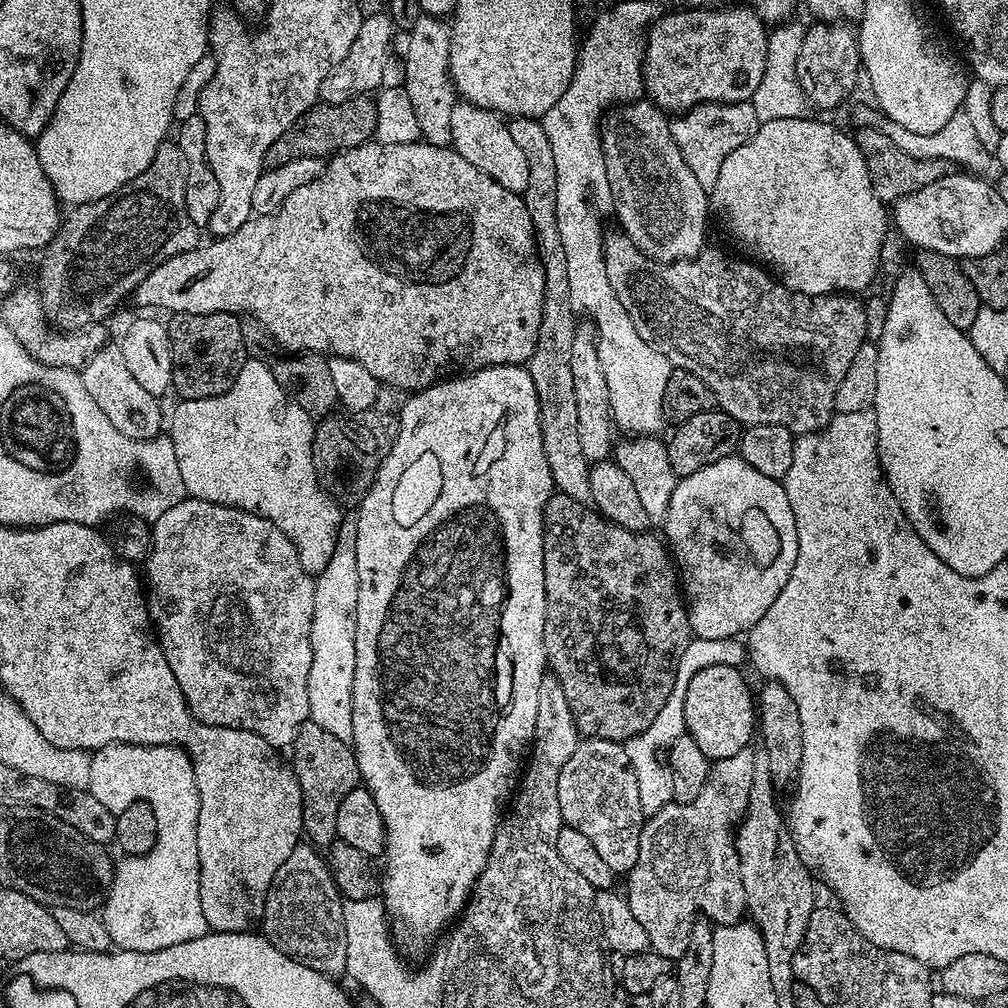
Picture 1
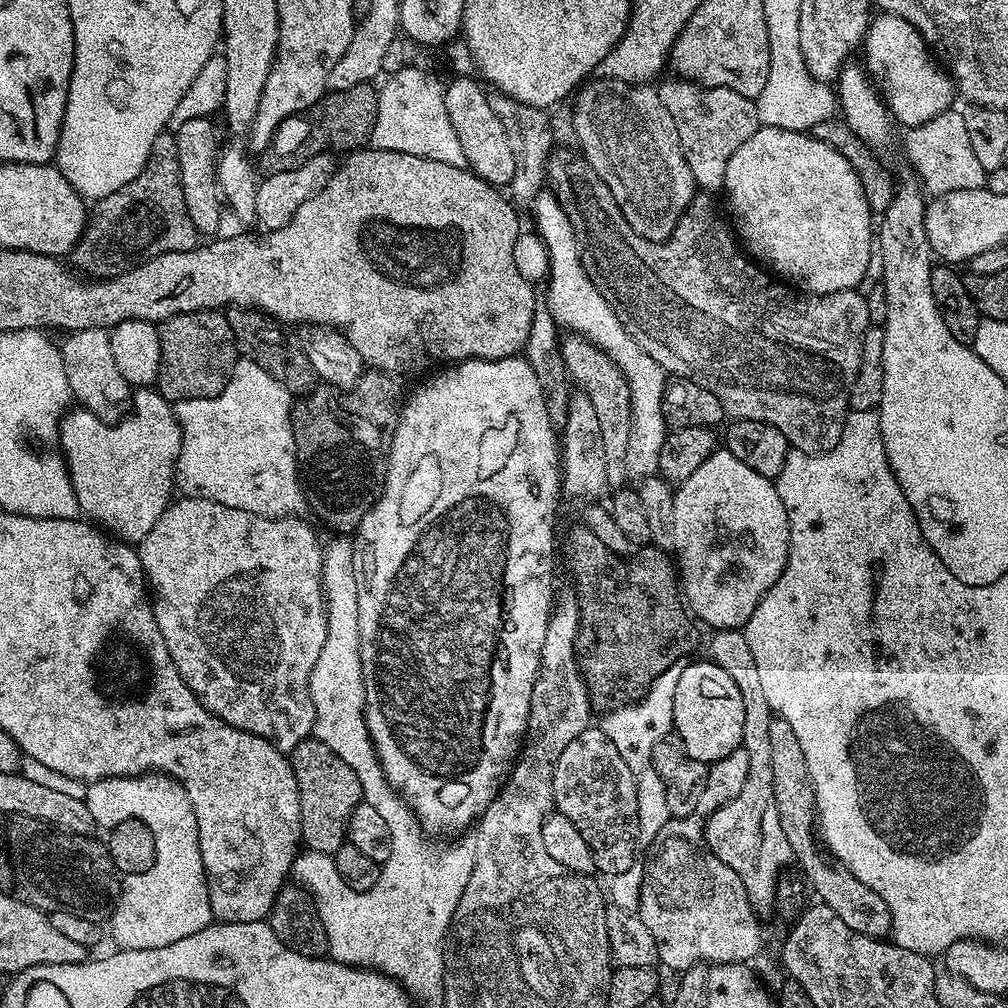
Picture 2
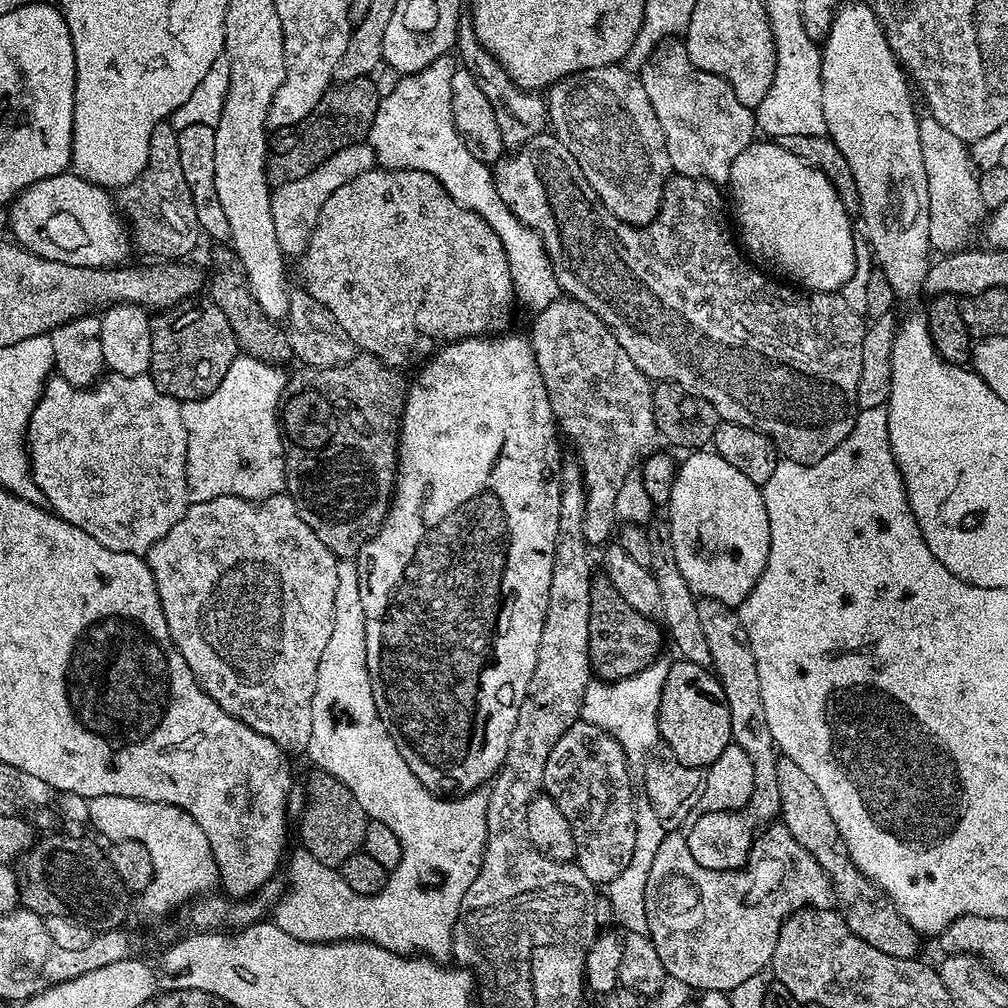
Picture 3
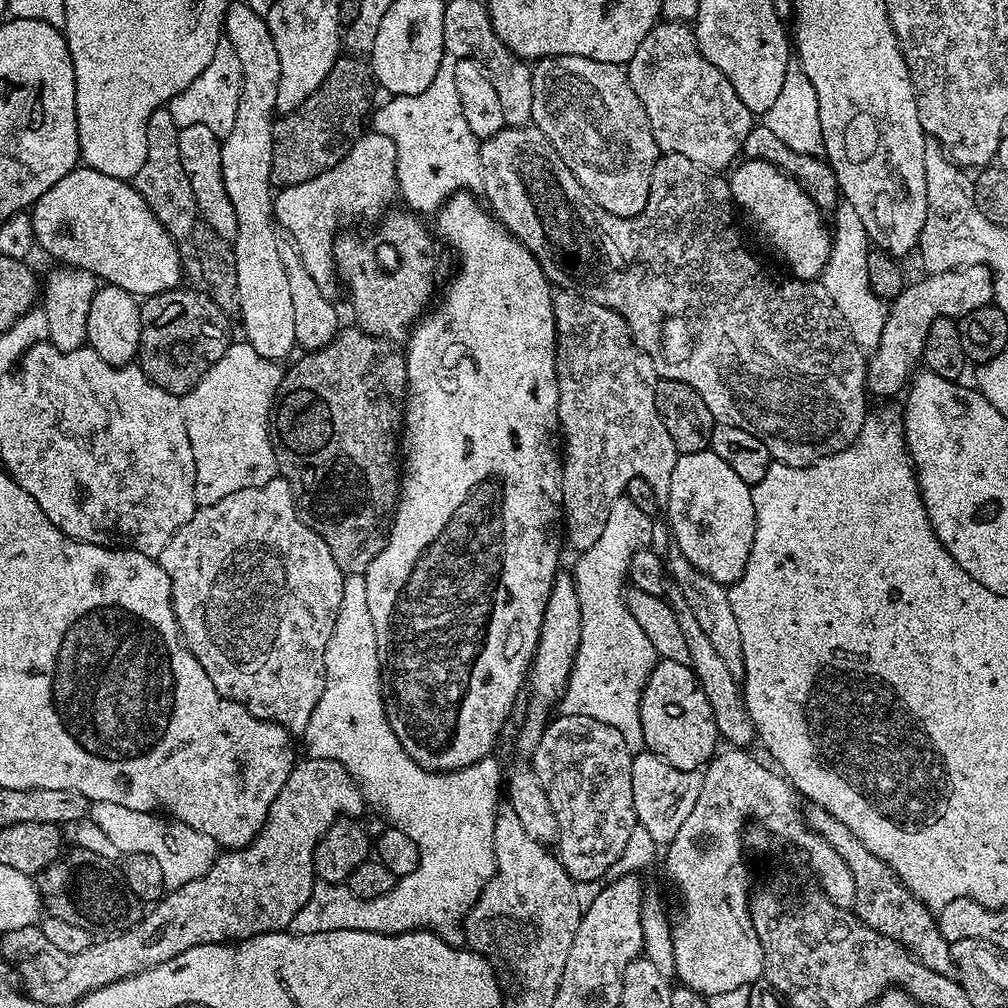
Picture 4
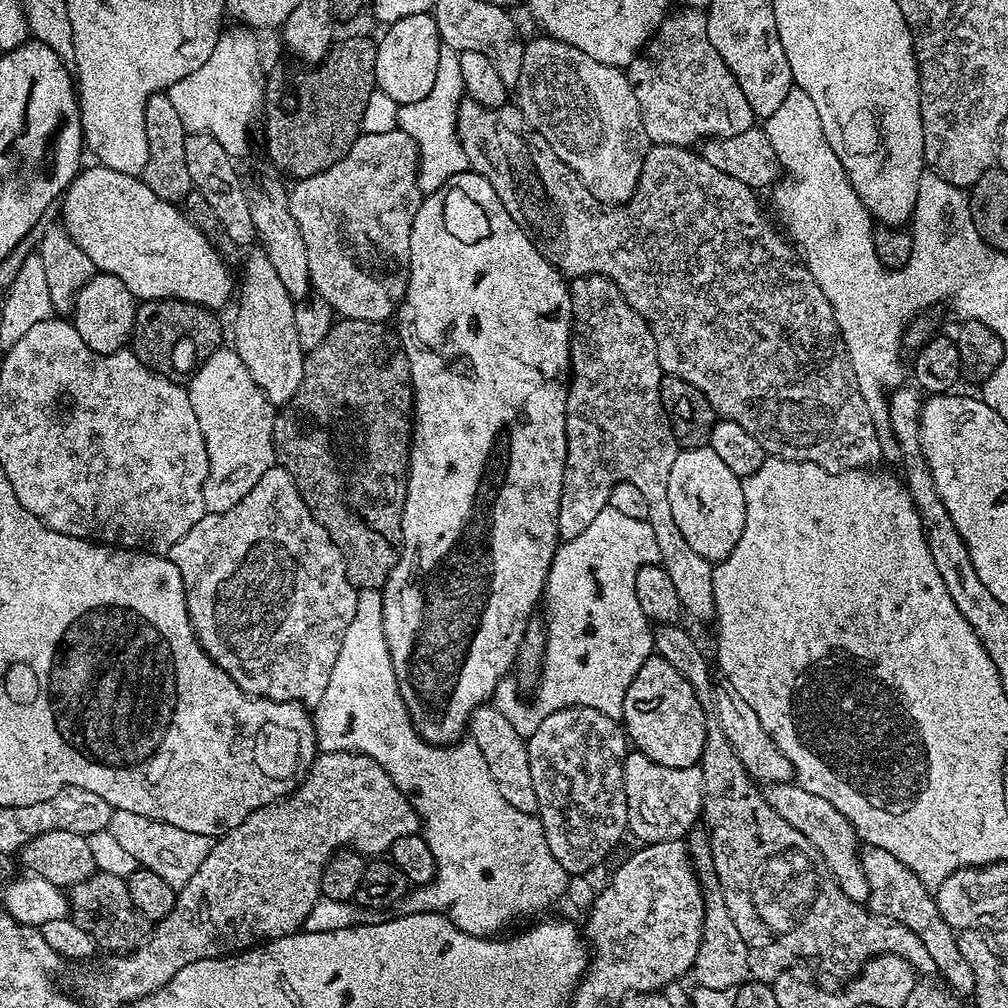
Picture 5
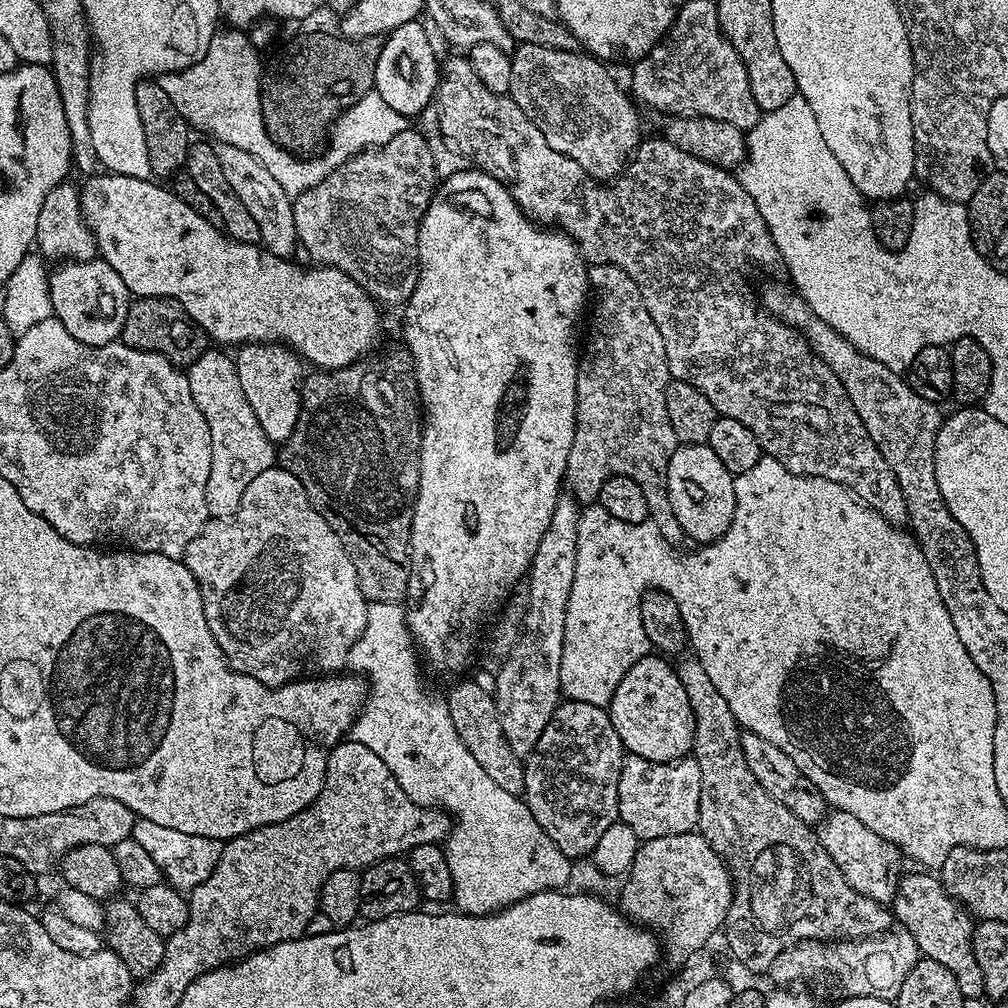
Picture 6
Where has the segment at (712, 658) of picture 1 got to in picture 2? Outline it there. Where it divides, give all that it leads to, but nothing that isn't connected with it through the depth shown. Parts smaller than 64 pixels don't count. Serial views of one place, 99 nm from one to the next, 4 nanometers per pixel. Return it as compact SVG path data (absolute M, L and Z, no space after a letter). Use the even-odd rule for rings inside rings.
M674 663L658 676L655 682L648 688L647 694L631 704L623 704L621 708L614 708L610 712L603 713L598 727L604 731L606 738L618 746L618 754L630 766L630 774L634 774L634 786L638 794L638 826L636 834L641 845L651 844L652 839L666 826L666 822L673 819L670 808L666 806L666 786L660 776L660 769L654 763L652 765L652 751L656 743L664 735L673 731L672 707L674 706L675 687L678 686L678 676L682 674L683 665Z

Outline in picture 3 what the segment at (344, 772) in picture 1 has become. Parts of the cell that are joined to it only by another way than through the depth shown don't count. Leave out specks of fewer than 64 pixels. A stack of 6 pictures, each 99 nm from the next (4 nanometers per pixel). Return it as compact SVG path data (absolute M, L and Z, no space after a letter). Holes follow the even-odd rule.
M321 770L313 771L313 773L313 776L308 780L308 800L306 796L302 804L302 811L298 816L300 819L300 840L304 843L301 845L303 851L318 858L318 862L322 862L325 869L336 870L339 869L342 862L346 862L346 858L350 858L350 854L363 849L369 819L362 810L362 806L358 806L358 798L354 798L354 794L350 794L350 790L338 778Z

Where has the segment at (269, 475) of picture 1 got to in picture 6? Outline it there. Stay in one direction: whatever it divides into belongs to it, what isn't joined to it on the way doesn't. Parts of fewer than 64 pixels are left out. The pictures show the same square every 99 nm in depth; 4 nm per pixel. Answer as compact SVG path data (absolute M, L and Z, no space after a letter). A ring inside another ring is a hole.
M206 350L194 361L187 365L186 371L190 382L190 394L194 394L194 402L198 402L198 410L206 418L206 426L210 426L210 482L206 482L206 506L209 517L226 520L238 510L238 502L242 502L242 494L246 494L246 486L262 474L262 470L270 470L277 463L278 448L272 440L262 434L262 426L258 426L258 418L254 418L254 410L250 410L250 402L246 402L246 394L242 394L242 382L238 382L238 370L235 359L227 356L227 351Z

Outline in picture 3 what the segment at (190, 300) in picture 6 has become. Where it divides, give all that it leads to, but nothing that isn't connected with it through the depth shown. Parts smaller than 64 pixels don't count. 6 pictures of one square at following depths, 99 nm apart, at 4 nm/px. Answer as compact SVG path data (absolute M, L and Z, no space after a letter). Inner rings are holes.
M69 170L54 178L42 178L24 189L12 200L8 212L8 224L12 227L11 239L21 248L50 258L54 262L66 262L66 266L87 268L115 268L123 265L130 249L130 233L118 211L117 201L107 188L99 188L89 180Z

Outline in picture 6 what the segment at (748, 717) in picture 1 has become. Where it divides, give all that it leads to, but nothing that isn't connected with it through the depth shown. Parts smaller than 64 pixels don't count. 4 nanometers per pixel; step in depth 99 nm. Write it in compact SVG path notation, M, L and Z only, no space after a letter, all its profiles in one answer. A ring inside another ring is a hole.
M649 654L630 666L618 682L618 690L614 690L614 698L606 711L624 743L625 753L663 764L683 760L691 753L696 740L694 710L675 667L663 655Z

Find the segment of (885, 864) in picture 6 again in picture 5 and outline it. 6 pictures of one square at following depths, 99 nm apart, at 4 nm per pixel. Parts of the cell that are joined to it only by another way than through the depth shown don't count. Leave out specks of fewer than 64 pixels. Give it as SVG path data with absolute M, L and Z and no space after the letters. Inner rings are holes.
M795 782L769 784L766 792L770 806L774 806L774 810L778 810L778 814L782 814L782 818L786 818L794 830L802 830L802 834L810 837L815 848L824 855L824 861L832 869L832 875L842 892L851 901L864 904L869 898L869 883L866 882L866 874L862 874L856 831L846 814L842 814L842 810L834 810L827 796L814 794Z

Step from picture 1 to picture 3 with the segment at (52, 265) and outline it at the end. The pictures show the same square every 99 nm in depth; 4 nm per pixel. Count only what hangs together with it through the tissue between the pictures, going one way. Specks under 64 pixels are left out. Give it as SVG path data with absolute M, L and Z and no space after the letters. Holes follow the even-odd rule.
M171 123L154 126L146 166L142 166L134 182L119 189L118 211L130 233L131 243L149 252L152 258L183 261L202 240L198 214L194 214L194 198L190 198L190 186L186 186L182 162L178 159L178 131Z

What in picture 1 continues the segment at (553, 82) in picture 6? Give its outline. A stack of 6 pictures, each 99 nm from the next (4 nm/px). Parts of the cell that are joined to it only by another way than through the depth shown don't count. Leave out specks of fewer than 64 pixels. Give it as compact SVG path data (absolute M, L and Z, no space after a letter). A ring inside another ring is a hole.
M647 98L621 103L615 110L607 113L602 124L602 139L606 182L612 195L610 208L616 211L616 216L620 219L619 227L630 238L630 242L634 242L634 246L638 246L642 254L662 264L673 264L675 260L690 260L704 251L704 239L708 236L710 196L698 182L698 178L690 174L690 166L686 166L686 158L682 158L678 142L674 142L672 126L665 112Z

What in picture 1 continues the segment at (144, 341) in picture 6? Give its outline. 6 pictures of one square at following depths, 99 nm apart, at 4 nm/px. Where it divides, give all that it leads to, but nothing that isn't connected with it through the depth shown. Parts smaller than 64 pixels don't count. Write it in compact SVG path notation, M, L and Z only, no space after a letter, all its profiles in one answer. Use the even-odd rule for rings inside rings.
M177 312L167 317L166 327L172 355L172 388L180 400L214 398L234 386L246 359L239 315Z

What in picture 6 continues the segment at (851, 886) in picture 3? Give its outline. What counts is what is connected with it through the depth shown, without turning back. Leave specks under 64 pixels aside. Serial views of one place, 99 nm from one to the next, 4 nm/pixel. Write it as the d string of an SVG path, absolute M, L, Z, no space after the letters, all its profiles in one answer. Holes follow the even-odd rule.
M905 871L899 878L899 888L890 903L895 923L911 934L927 959L942 962L954 974L954 982L958 982L958 990L962 990L965 999L983 997L984 975L972 953L972 913L945 890L931 871L916 871L920 872Z

